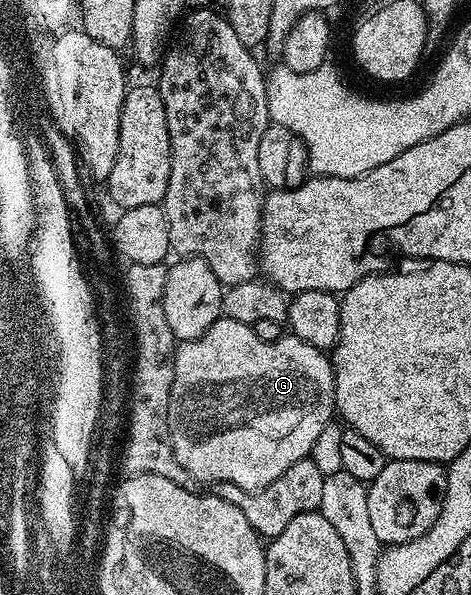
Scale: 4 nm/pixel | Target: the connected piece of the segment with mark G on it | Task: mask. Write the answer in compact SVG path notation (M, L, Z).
M220 317L198 339L177 344L168 405L170 444L176 461L204 485L231 483L251 493L265 491L280 473L311 454L317 437L335 415L331 356L292 333L276 341L260 341L251 324Z

